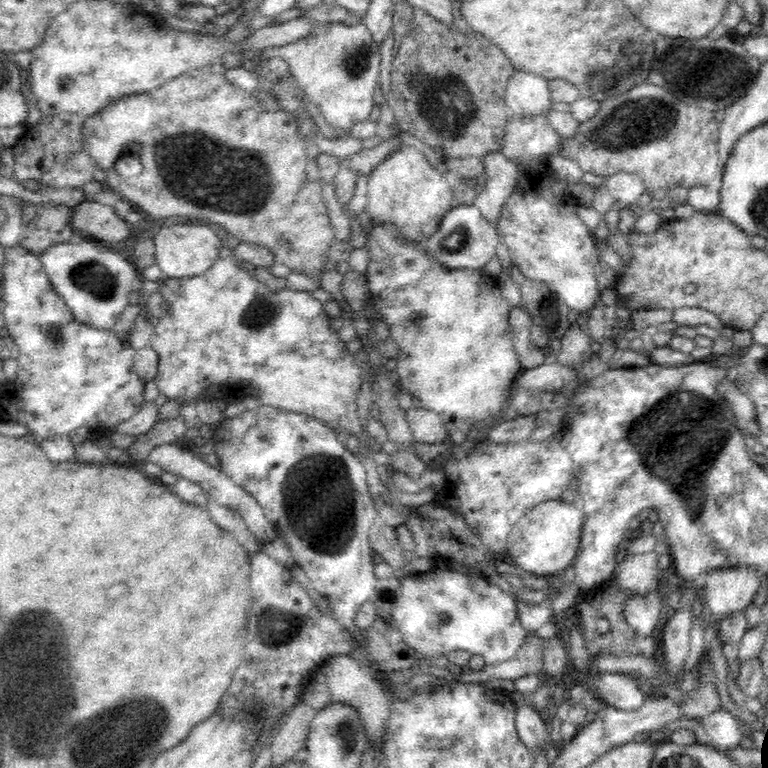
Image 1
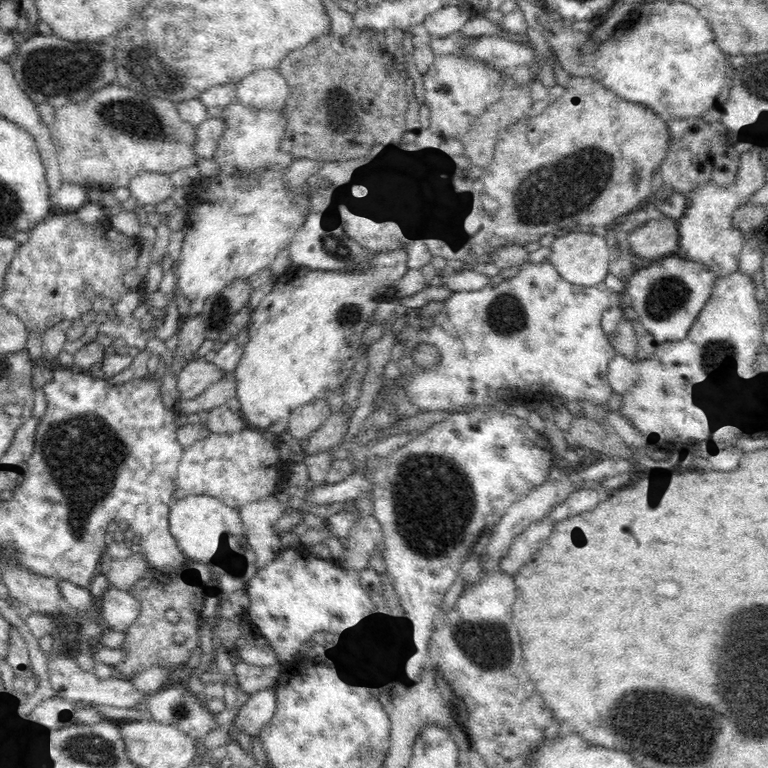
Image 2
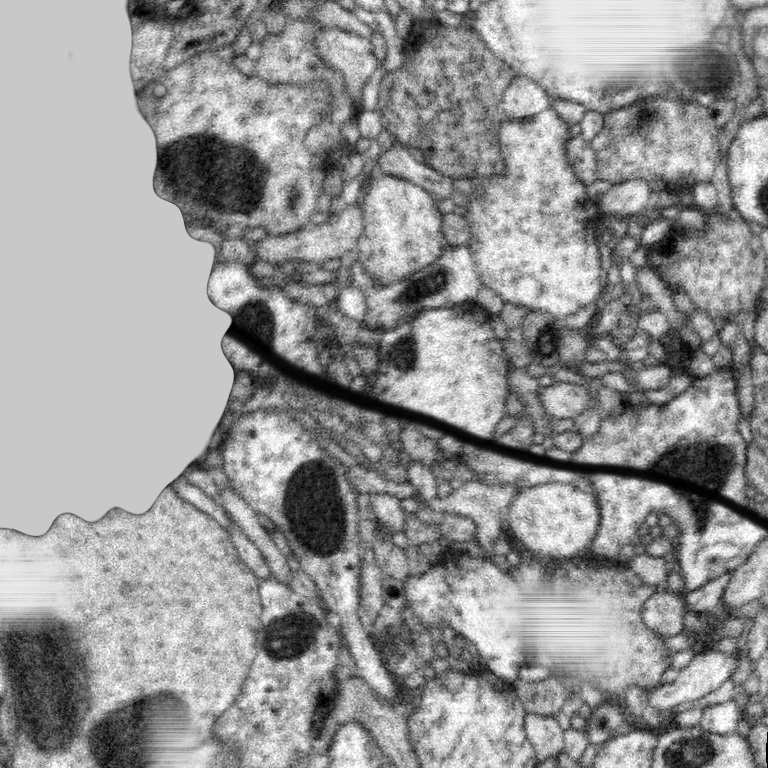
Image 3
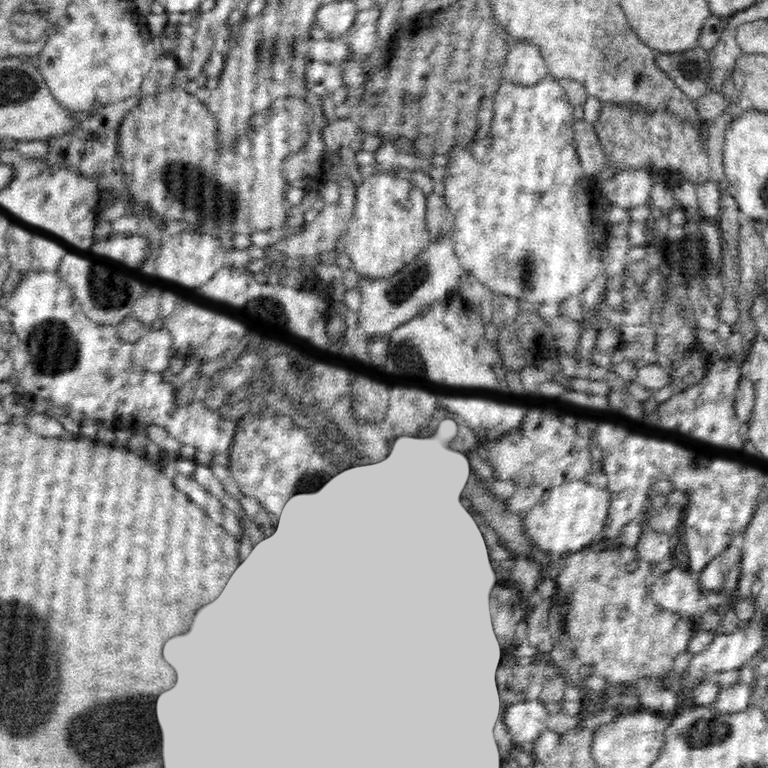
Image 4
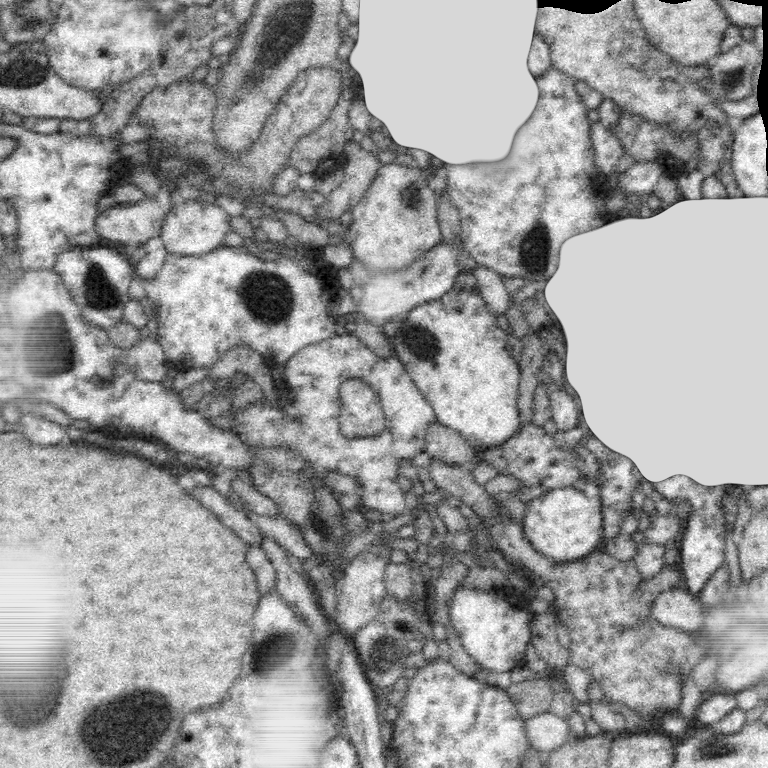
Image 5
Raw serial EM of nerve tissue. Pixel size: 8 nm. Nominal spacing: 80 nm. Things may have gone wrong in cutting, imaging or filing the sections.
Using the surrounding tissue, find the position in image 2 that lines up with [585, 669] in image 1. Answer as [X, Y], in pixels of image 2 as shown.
[196, 650]

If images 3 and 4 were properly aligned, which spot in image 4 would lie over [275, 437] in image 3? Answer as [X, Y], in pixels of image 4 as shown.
[279, 435]

